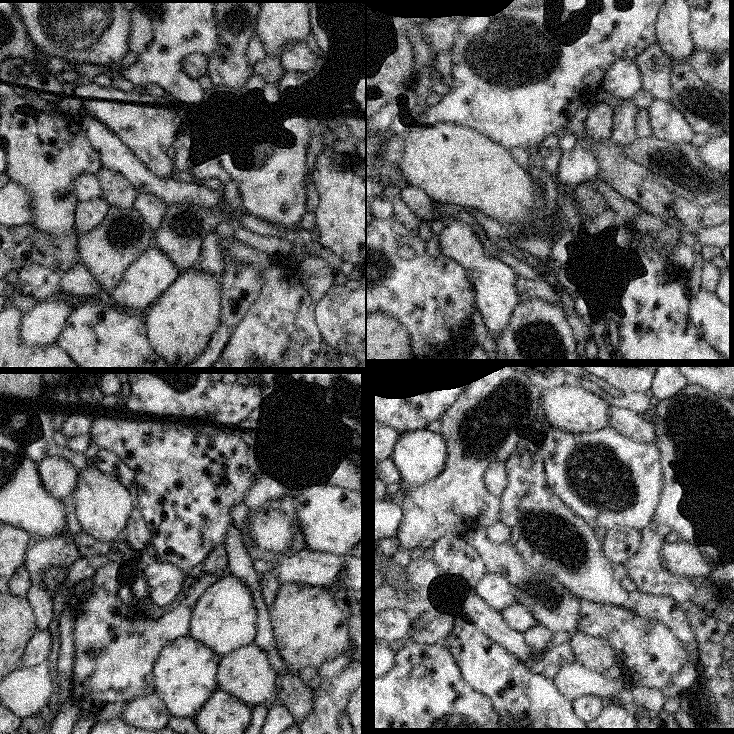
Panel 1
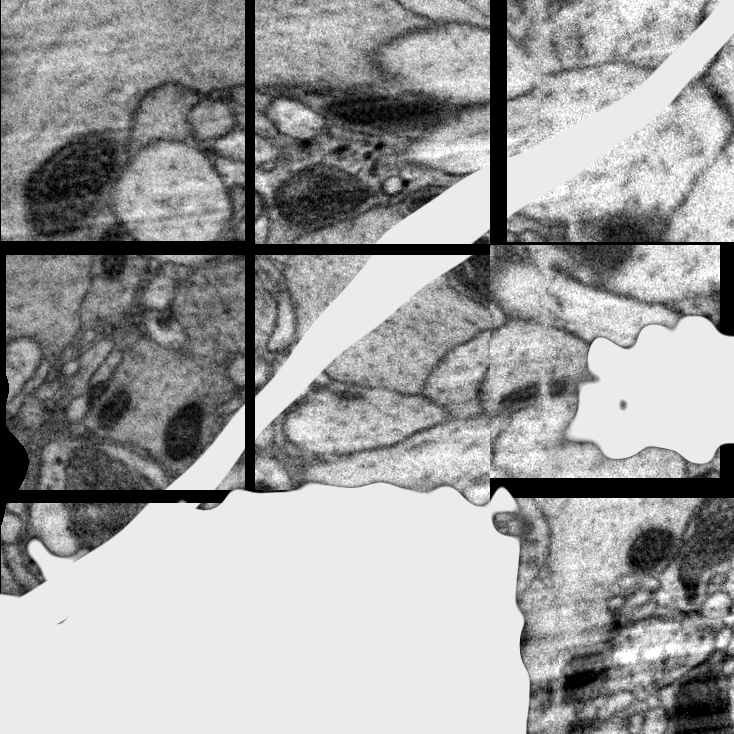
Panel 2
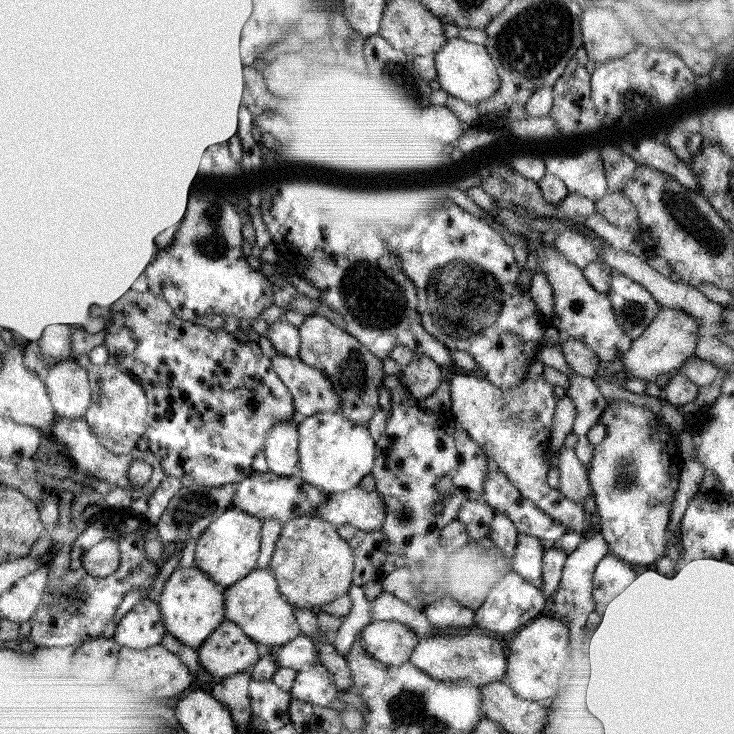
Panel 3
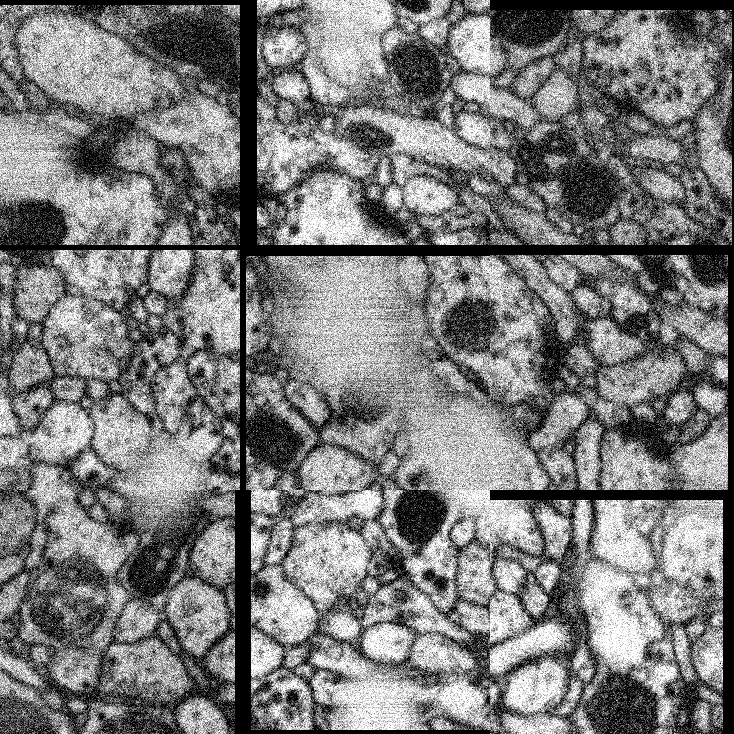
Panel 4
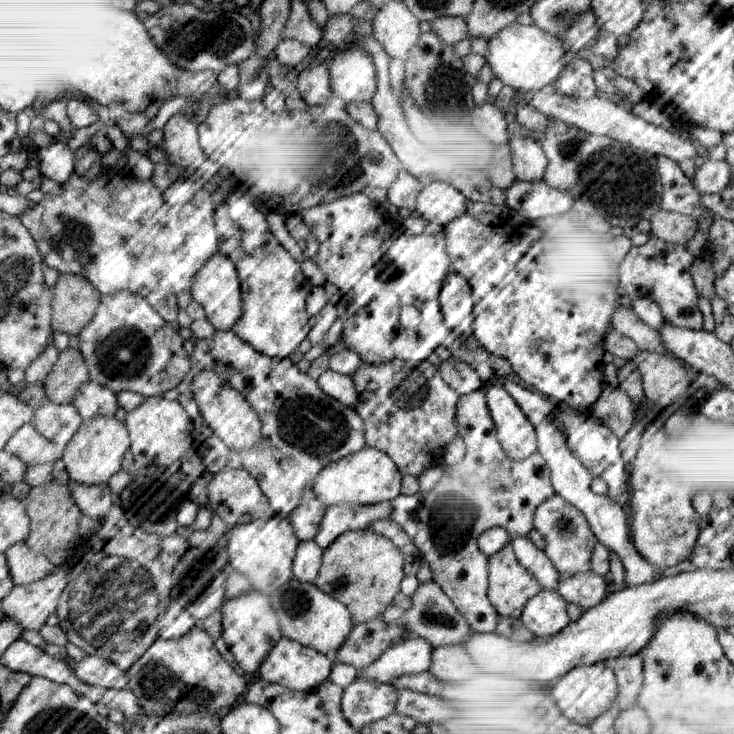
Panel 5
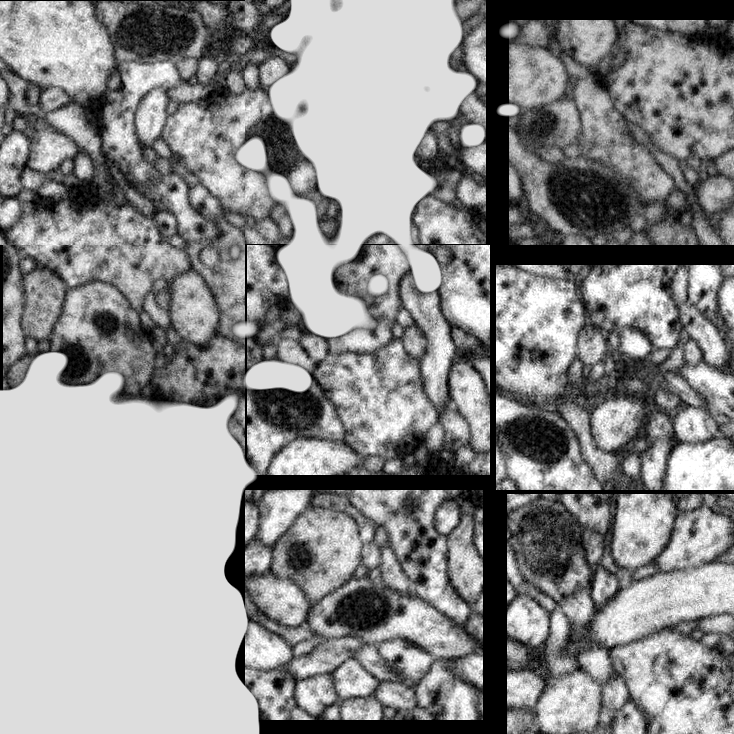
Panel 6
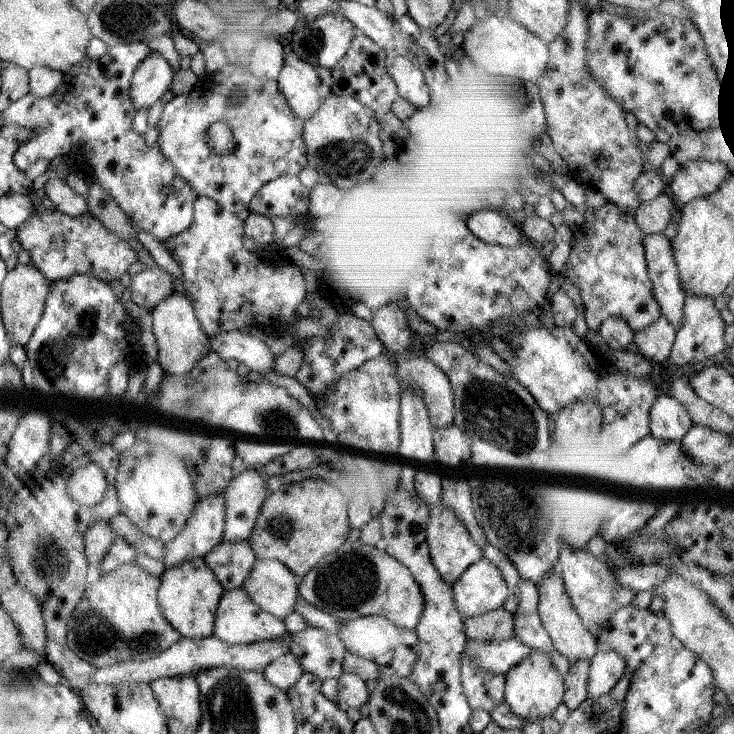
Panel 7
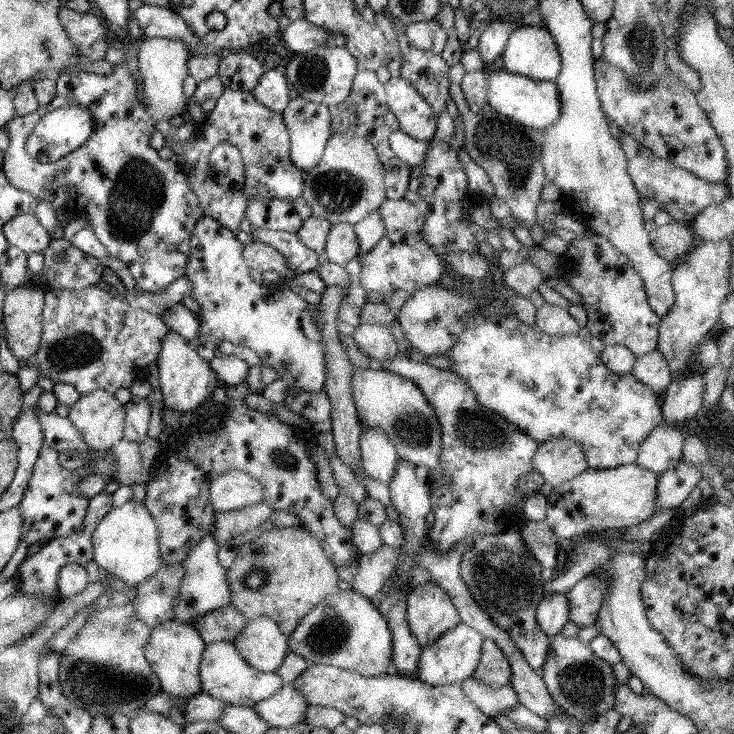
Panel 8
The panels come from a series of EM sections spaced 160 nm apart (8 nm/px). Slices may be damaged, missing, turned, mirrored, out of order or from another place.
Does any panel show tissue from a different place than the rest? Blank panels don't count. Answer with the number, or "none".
2

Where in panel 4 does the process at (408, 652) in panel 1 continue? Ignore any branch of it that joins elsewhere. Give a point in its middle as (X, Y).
(488, 317)

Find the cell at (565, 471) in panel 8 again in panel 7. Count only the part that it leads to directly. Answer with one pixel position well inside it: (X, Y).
(577, 428)

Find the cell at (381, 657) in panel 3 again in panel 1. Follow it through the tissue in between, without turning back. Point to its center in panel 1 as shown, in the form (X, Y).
(42, 326)

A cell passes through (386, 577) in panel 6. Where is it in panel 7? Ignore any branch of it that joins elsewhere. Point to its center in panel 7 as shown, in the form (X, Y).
(377, 498)

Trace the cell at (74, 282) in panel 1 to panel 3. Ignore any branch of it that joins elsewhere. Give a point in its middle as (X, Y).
(448, 614)

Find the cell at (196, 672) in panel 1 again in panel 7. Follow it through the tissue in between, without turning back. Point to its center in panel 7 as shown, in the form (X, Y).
(189, 594)

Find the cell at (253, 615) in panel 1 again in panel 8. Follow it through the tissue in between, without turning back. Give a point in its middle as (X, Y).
(127, 543)

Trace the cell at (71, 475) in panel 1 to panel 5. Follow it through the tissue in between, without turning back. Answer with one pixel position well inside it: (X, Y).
(95, 453)

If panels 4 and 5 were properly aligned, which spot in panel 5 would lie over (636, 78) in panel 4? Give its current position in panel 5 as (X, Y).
(673, 74)

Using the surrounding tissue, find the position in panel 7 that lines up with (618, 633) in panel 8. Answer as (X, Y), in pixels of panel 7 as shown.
(636, 561)

